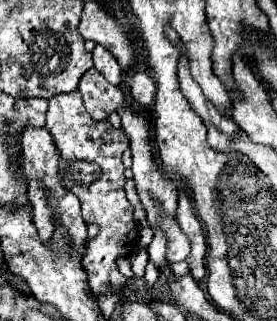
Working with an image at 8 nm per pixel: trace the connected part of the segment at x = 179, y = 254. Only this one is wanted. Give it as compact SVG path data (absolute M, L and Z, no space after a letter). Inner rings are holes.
M166 217L164 219L164 225L169 229L166 229L166 235L170 235L170 241L168 241L168 261L170 263L176 263L176 261L184 261L190 253L190 239L182 233L176 219L170 219Z

